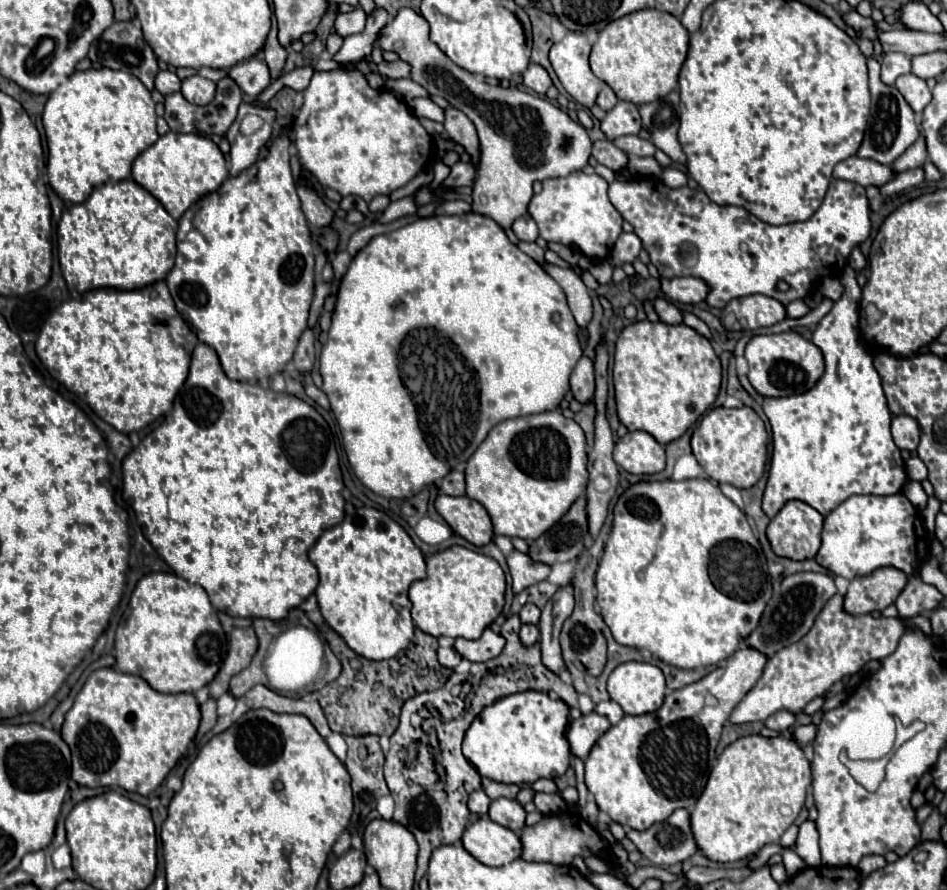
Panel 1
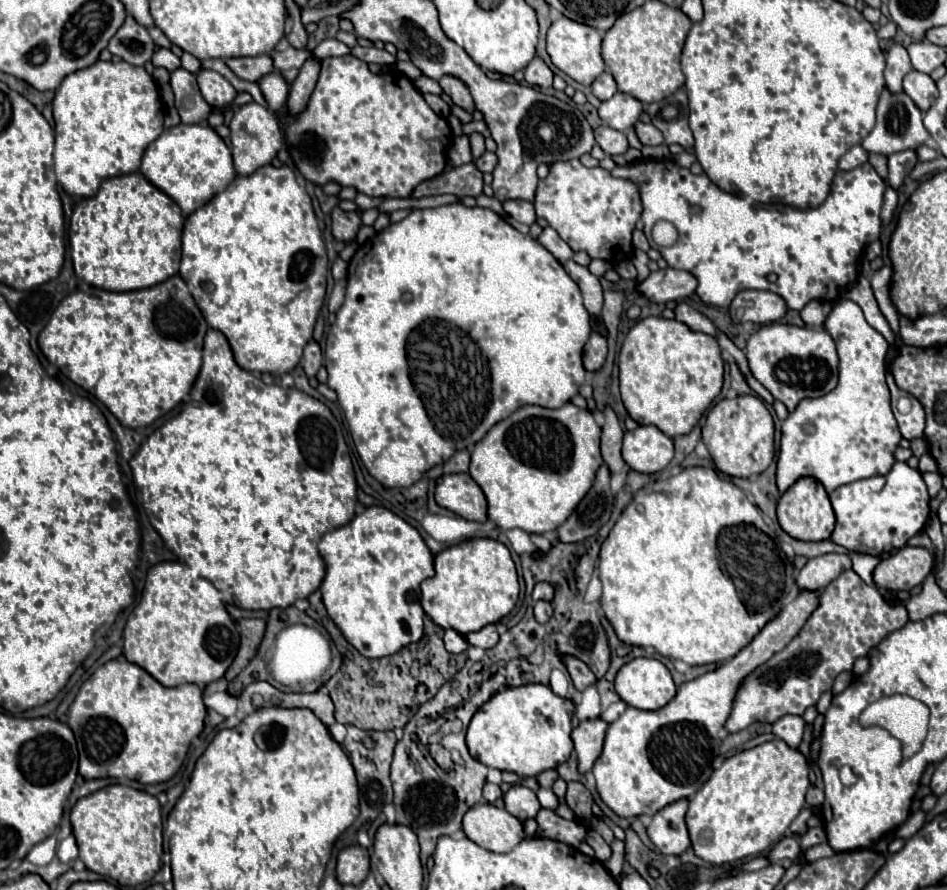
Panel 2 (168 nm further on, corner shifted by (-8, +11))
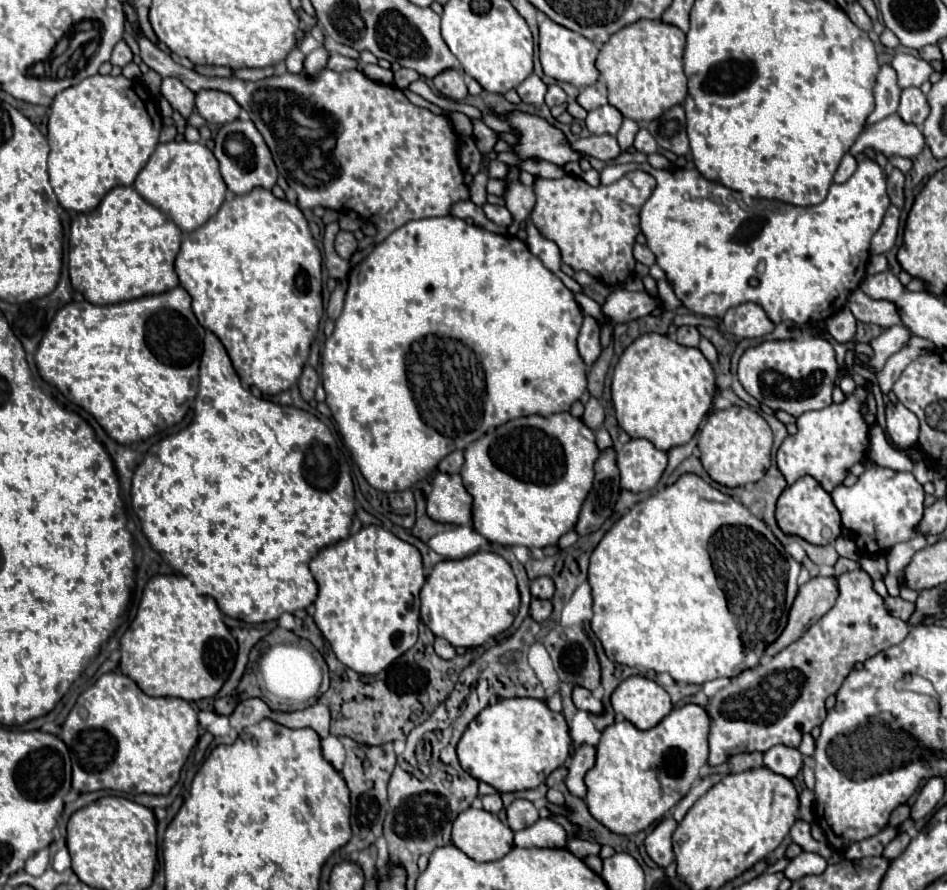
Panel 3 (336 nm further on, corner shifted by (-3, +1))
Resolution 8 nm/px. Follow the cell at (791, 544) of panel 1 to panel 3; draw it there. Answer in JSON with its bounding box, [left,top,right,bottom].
[776,476,842,544]

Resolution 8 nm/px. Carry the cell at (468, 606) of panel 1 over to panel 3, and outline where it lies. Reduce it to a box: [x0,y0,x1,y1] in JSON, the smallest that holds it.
[420,552,520,648]

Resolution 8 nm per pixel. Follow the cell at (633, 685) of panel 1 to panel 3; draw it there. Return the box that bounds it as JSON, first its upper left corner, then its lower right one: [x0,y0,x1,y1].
[612,676,672,730]

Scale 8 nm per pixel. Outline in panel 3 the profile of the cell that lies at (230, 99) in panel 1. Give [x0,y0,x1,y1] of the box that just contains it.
[160,78,194,118]

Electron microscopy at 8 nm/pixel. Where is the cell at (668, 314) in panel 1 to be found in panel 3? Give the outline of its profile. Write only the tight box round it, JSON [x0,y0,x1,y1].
[676,326,700,348]

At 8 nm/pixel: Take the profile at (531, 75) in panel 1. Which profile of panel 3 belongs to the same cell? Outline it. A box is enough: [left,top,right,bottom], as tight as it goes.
[516,74,546,104]

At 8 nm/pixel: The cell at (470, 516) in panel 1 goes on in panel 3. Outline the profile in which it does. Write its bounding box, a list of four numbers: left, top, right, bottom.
[426,472,472,524]

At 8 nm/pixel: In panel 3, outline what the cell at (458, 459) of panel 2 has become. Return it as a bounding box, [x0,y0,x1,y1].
[438,450,464,474]

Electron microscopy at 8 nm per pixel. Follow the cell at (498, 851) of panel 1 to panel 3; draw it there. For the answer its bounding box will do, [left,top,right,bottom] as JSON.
[452,808,514,862]

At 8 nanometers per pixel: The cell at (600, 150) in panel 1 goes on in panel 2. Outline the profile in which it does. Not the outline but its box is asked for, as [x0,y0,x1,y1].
[595,126,629,156]

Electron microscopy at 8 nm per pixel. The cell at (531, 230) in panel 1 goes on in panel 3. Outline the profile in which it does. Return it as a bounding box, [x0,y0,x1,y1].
[482,204,512,226]

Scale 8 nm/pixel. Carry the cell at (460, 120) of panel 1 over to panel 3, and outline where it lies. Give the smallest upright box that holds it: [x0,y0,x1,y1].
[432,68,468,100]

